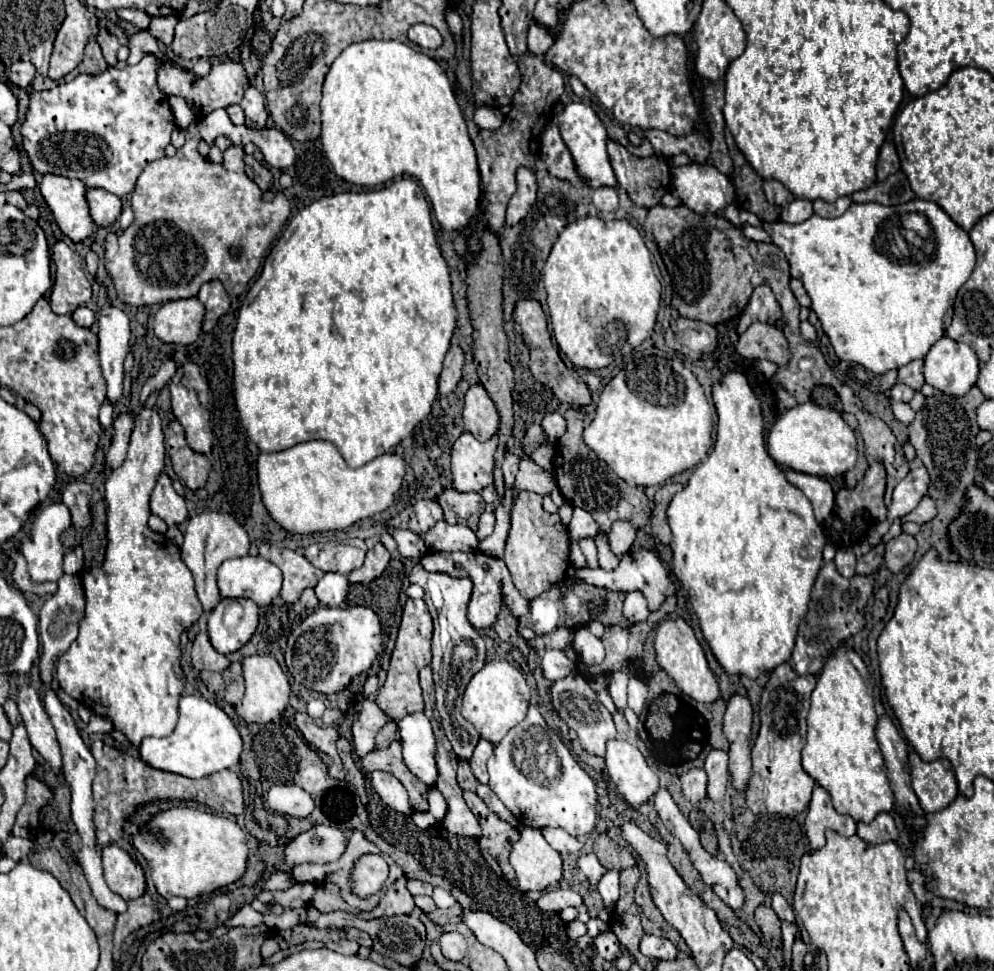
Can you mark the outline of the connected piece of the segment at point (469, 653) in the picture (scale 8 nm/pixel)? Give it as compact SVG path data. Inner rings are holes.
M420 564L412 568L408 580L412 584L420 584L424 588L424 602L430 610L434 622L434 640L432 640L432 670L434 670L434 684L436 684L436 710L440 714L440 724L444 734L448 736L454 752L468 760L480 740L476 728L460 716L462 696L470 682L470 678L486 664L486 642L478 634L478 630L466 618L466 604L472 594L472 582L468 578L452 580L444 574L426 572Z

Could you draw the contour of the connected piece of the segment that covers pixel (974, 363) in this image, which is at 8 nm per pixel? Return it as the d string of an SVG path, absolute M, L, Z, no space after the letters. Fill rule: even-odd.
M942 336L924 358L926 384L952 396L964 396L978 378L978 356L964 344Z

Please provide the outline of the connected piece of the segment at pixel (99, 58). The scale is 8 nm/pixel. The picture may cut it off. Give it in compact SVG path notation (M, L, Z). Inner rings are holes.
M92 40L84 50L84 60L80 62L80 66L76 66L64 80L66 82L74 80L80 74L102 74L106 68L108 68L108 64L106 64L106 60L104 60L104 56L100 52L100 46Z

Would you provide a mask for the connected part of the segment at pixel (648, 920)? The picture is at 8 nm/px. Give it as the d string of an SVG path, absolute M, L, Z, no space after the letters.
M640 864L640 870L642 870L642 878L640 878L640 886L636 888L636 904L640 908L640 916L642 916L642 926L644 926L644 932L646 934L654 934L654 936L662 936L662 938L668 938L672 940L680 952L688 952L688 946L684 942L684 938L680 936L678 930L674 930L666 920L664 916L660 914L660 910L656 908L656 904L652 902L652 896L650 896L650 890L648 890L648 880L646 880L646 870L644 866Z

